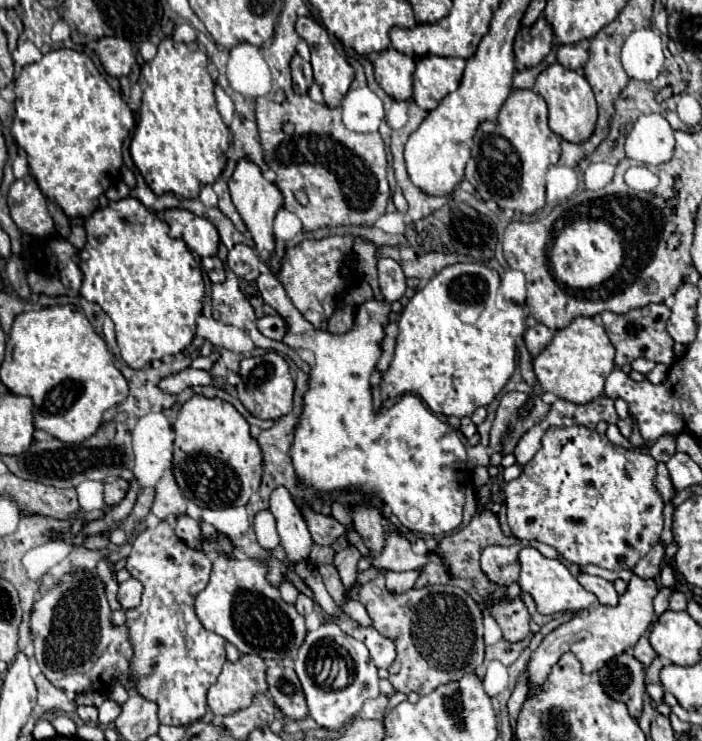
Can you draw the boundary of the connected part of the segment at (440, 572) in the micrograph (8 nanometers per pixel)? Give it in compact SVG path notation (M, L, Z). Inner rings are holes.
M432 558L428 564L418 568L418 572L420 572L420 576L418 576L414 588L424 588L428 584L448 584L450 582L450 576L448 576L446 568L436 558Z

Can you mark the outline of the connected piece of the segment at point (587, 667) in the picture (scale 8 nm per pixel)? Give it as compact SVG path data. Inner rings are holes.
M632 576L632 580L628 582L626 594L620 596L618 606L614 606L614 608L612 606L598 606L598 608L592 608L586 612L580 612L572 620L568 620L566 624L552 630L548 636L544 636L542 644L532 652L532 656L528 660L528 668L526 668L526 672L528 672L528 698L536 694L536 688L540 688L540 684L544 684L552 666L566 652L576 654L576 658L582 664L582 672L592 674L592 672L598 672L608 660L612 660L620 652L626 652L628 648L632 648L640 640L640 636L650 628L650 624L654 620L652 600L656 594L658 594L658 588L656 588L654 580L642 580L638 576Z

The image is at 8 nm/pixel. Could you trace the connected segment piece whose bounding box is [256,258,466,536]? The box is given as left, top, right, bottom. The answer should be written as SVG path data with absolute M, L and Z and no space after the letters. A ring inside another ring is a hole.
M378 258L378 280L380 280L380 292L384 300L372 298L362 306L358 306L354 324L344 334L334 334L328 330L314 328L308 320L304 320L304 316L292 306L282 284L276 280L276 276L270 270L264 270L256 280L256 286L264 302L268 302L276 310L276 314L282 316L286 322L286 336L282 342L296 348L310 348L316 354L316 364L310 366L310 374L308 374L308 390L304 394L302 416L294 428L290 458L292 458L292 466L296 470L298 482L304 484L306 488L312 488L314 492L326 492L326 494L336 494L346 490L346 492L358 492L368 498L378 498L382 504L392 508L392 514L408 530L430 534L430 536L436 536L436 534L442 536L456 530L462 522L462 506L464 506L462 472L466 472L466 448L458 432L450 424L438 420L418 396L402 396L398 406L392 406L386 412L374 410L370 375L382 354L382 340L386 336L384 328L390 320L388 318L390 304L400 300L406 292L406 276L400 264L394 262L392 258Z

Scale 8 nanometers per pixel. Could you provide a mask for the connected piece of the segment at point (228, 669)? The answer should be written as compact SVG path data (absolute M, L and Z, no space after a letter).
M246 654L238 662L226 662L218 676L218 682L208 690L208 706L216 716L228 716L240 708L248 708L256 694L266 694L266 662L260 656Z

